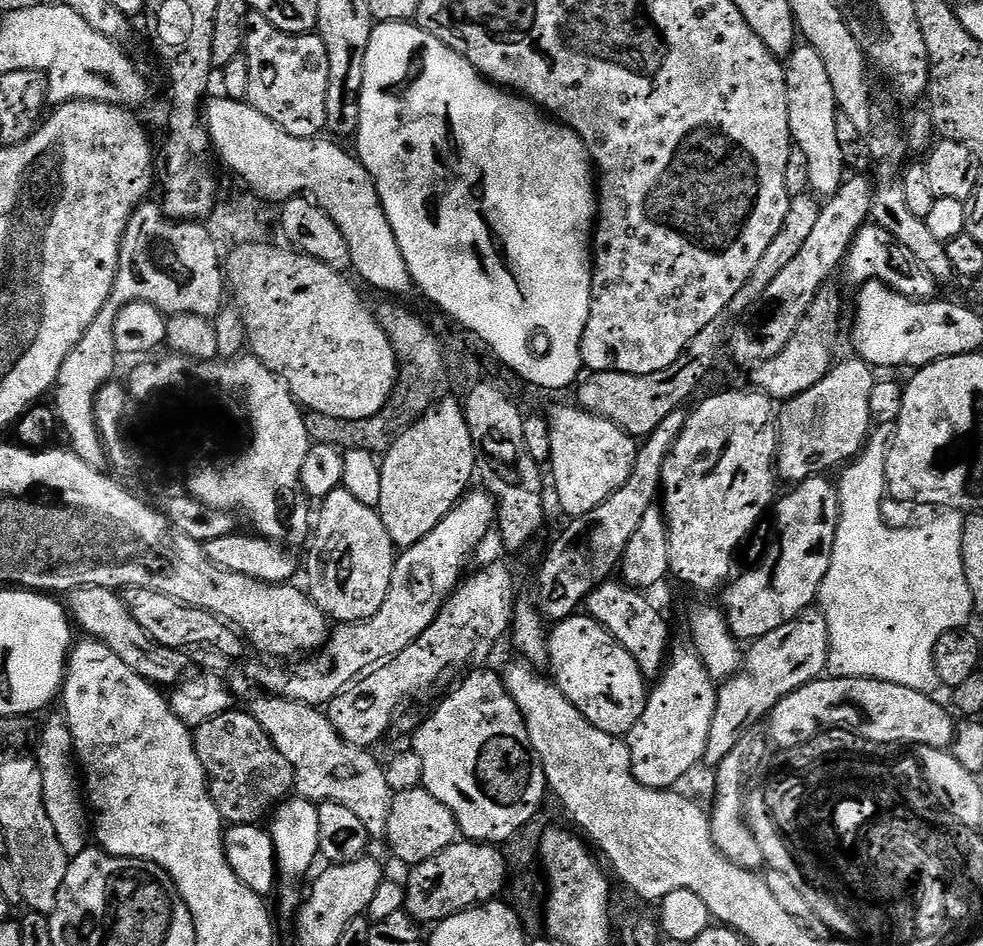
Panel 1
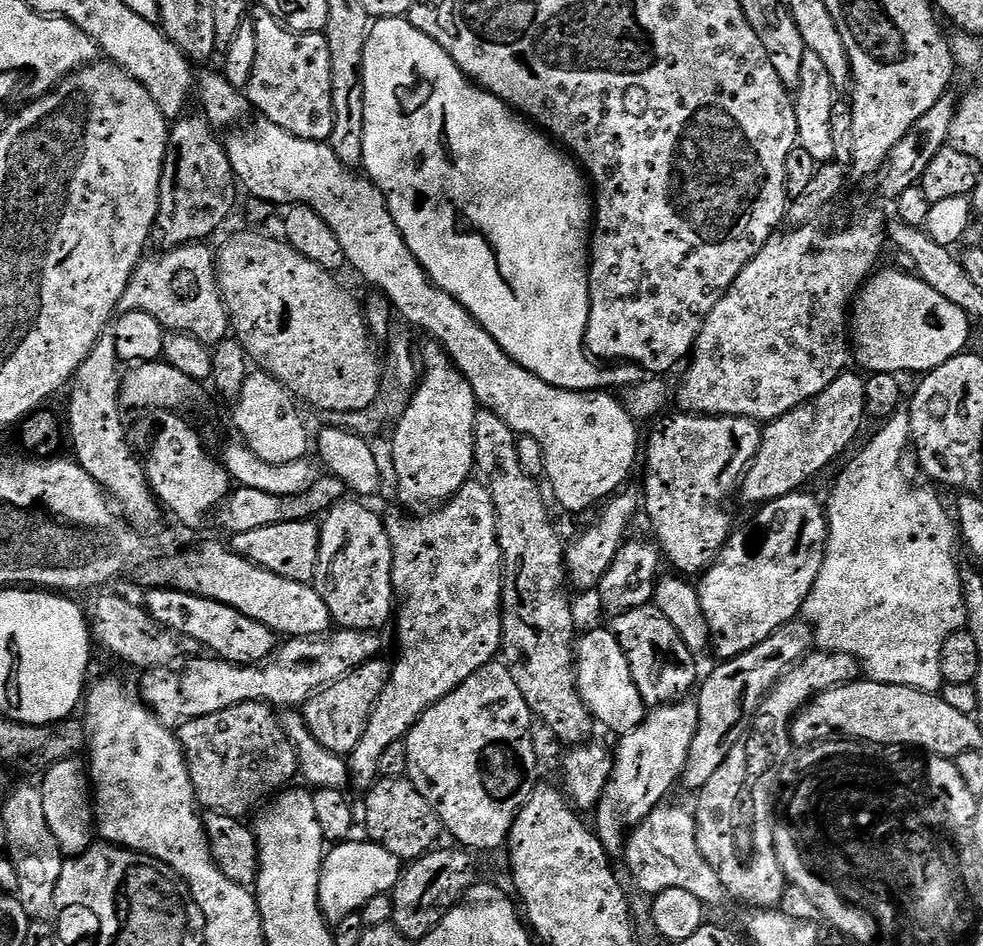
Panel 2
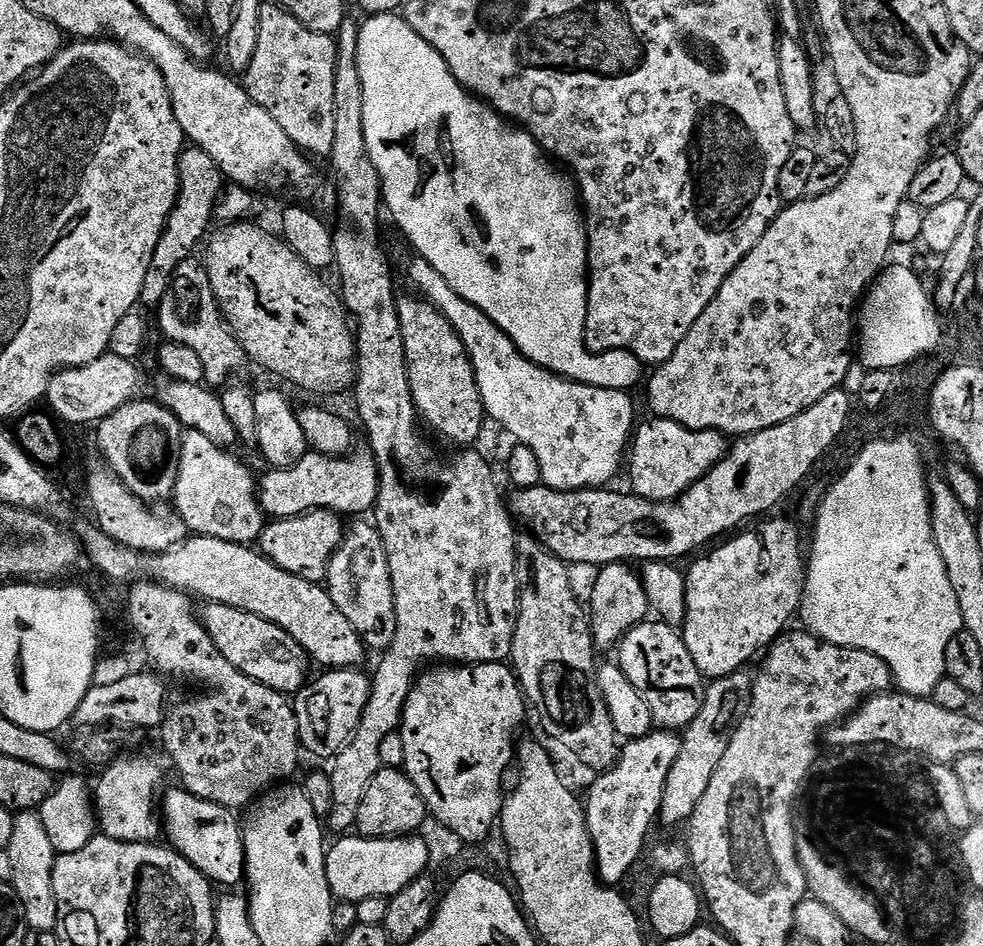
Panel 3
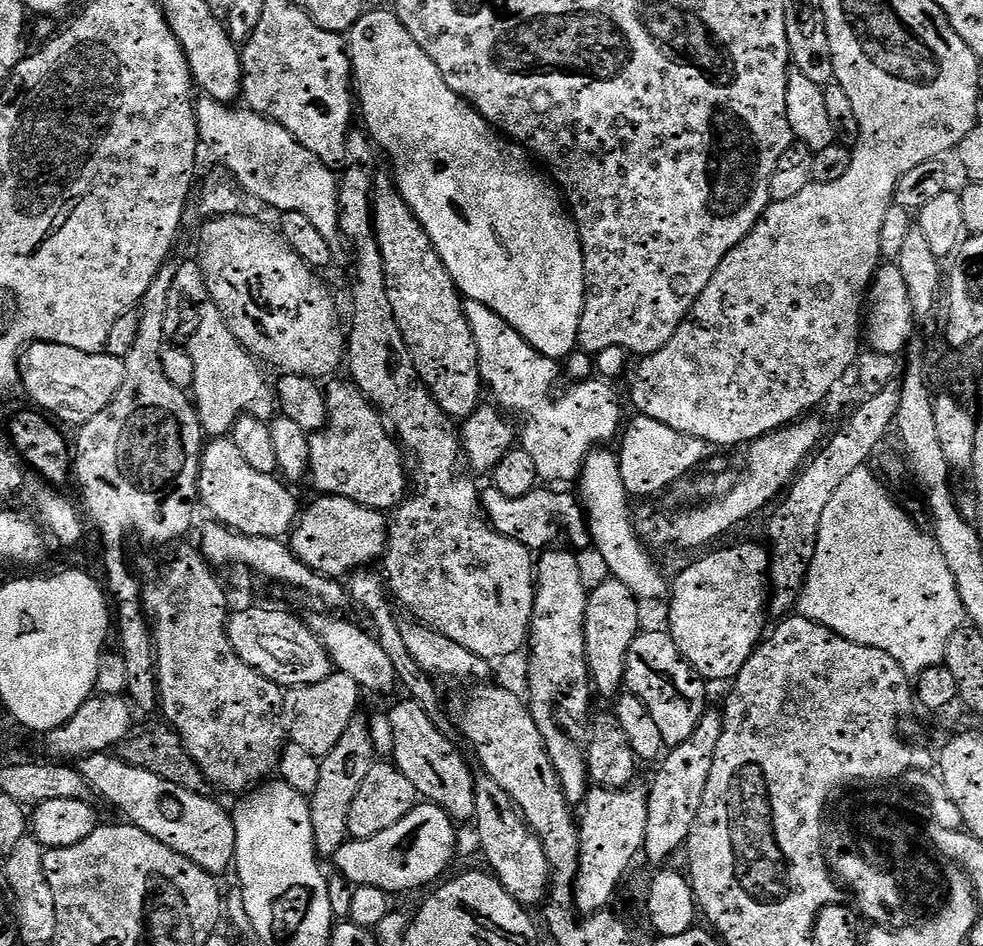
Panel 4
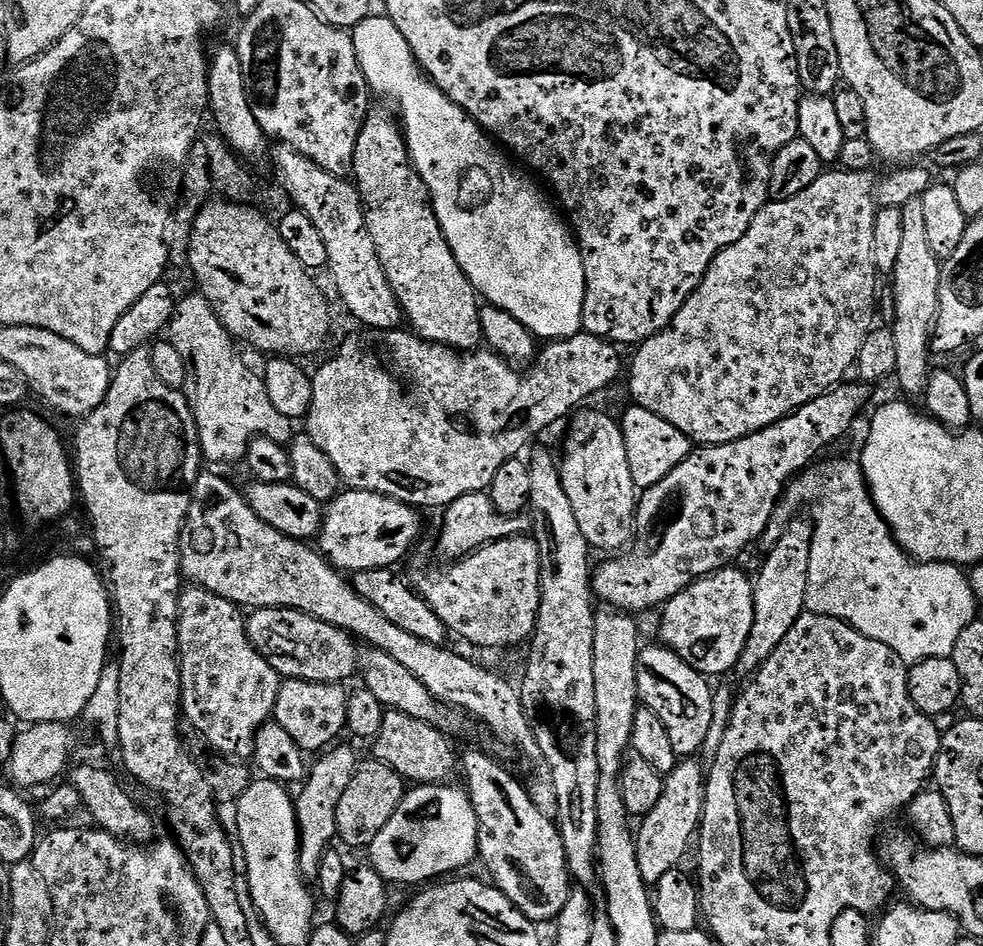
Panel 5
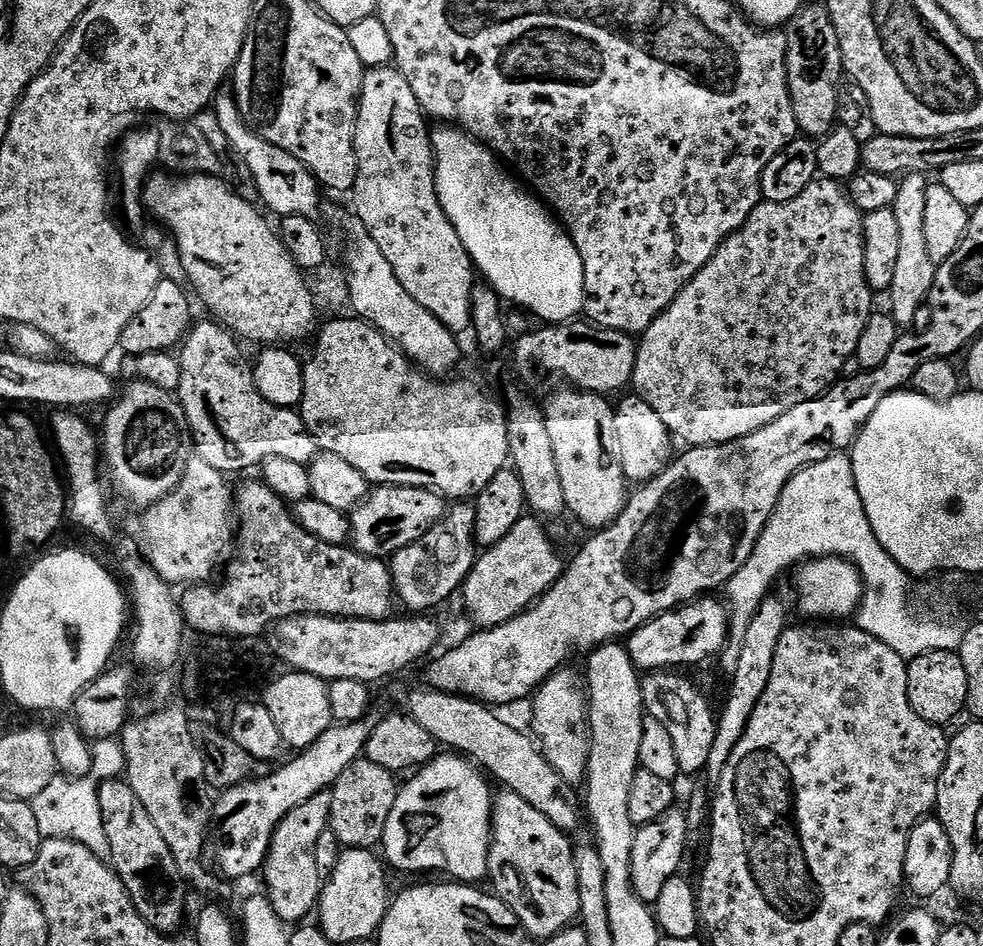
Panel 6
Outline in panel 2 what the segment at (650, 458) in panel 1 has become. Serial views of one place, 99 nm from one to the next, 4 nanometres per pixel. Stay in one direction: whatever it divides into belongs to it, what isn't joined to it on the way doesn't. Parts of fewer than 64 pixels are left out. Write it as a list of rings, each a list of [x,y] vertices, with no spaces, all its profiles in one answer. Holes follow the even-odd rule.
[[[617,491],[611,498],[603,501],[602,507],[599,509],[601,512],[593,518],[592,525],[589,528],[582,529],[577,534],[576,541],[567,545],[564,563],[573,589],[599,589],[600,579],[604,577],[606,570],[610,570],[610,562],[614,562],[618,550],[626,543],[626,537],[629,535],[629,533],[627,534],[628,527],[631,526],[636,511],[638,513],[641,511],[642,500],[637,493],[635,496],[632,492],[624,491]]]

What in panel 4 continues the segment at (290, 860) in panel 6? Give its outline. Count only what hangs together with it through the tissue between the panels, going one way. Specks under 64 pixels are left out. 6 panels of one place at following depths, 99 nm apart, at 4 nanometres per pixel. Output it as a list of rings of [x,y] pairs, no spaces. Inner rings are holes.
[[[357,714],[350,722],[350,726],[346,726],[346,734],[338,738],[338,746],[334,746],[334,750],[330,750],[330,754],[320,761],[318,790],[314,790],[310,803],[314,842],[316,851],[321,857],[335,857],[339,848],[347,844],[350,839],[348,835],[350,806],[354,802],[354,797],[358,795],[362,782],[366,782],[366,774],[370,774],[376,756],[374,746],[370,742],[368,722],[367,715]]]

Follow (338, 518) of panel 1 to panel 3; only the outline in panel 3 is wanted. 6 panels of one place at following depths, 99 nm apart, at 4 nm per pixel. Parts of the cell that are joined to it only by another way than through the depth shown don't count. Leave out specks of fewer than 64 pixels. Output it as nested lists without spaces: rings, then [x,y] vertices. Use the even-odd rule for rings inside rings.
[[[353,521],[344,540],[328,563],[326,589],[342,614],[349,619],[367,649],[387,651],[394,642],[397,608],[394,606],[392,575],[386,558],[385,542],[373,523]]]

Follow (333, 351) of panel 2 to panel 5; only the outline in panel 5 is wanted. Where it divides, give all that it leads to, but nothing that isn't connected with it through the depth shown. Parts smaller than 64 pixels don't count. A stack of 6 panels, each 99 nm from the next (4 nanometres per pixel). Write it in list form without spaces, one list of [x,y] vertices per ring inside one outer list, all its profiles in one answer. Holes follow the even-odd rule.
[[[216,198],[207,203],[197,216],[197,220],[193,226],[192,249],[188,251],[188,268],[190,272],[196,275],[196,284],[199,295],[205,296],[210,302],[210,306],[220,317],[224,323],[224,329],[229,332],[237,341],[249,344],[252,348],[257,348],[260,352],[272,352],[276,358],[300,358],[298,356],[312,356],[324,343],[328,340],[328,327],[332,324],[332,316],[328,313],[328,300],[320,293],[320,288],[316,285],[313,273],[306,266],[302,266],[302,262],[298,262],[298,258],[294,258],[294,253],[290,251],[290,246],[286,246],[286,242],[282,242],[282,234],[279,227],[267,216],[263,216],[261,212],[257,212],[254,208],[247,208],[241,204],[229,204],[223,199]]]

